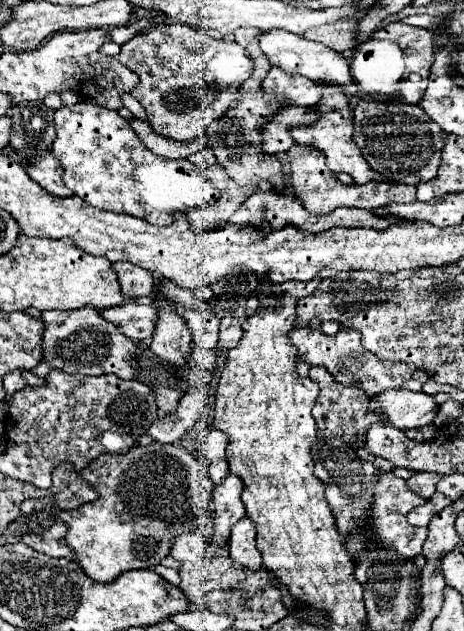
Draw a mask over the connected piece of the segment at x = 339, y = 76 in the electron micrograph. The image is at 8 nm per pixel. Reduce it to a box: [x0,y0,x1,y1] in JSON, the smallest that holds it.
[257,30,351,84]

